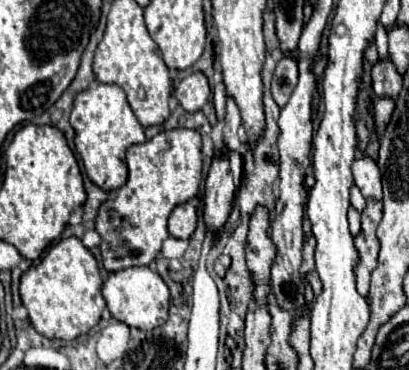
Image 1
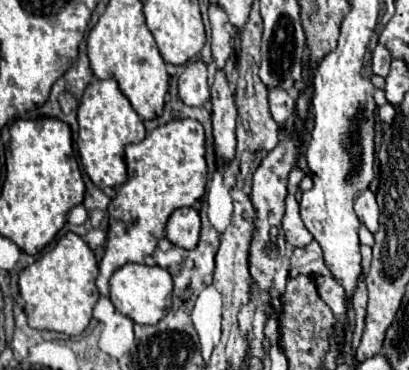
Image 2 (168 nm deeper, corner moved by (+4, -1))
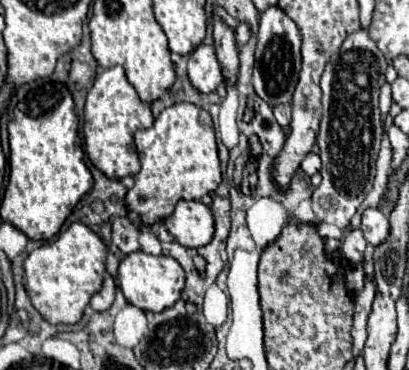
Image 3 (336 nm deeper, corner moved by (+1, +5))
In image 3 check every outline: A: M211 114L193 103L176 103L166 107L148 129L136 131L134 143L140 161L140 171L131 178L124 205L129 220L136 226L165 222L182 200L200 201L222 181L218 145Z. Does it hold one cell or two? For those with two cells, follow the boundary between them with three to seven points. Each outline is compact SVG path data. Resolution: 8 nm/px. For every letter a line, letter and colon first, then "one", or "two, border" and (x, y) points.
A: one

